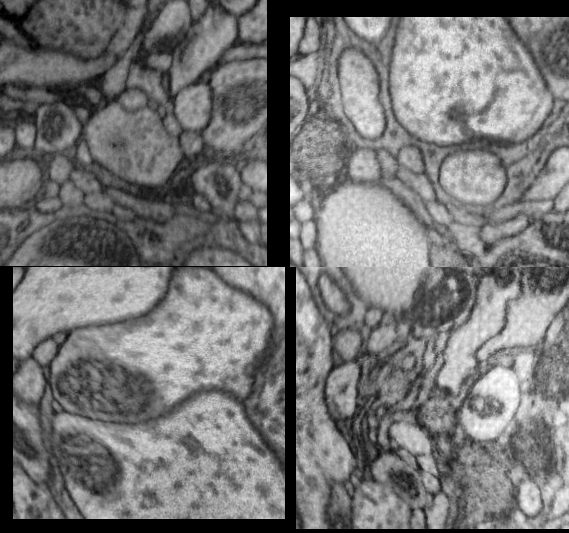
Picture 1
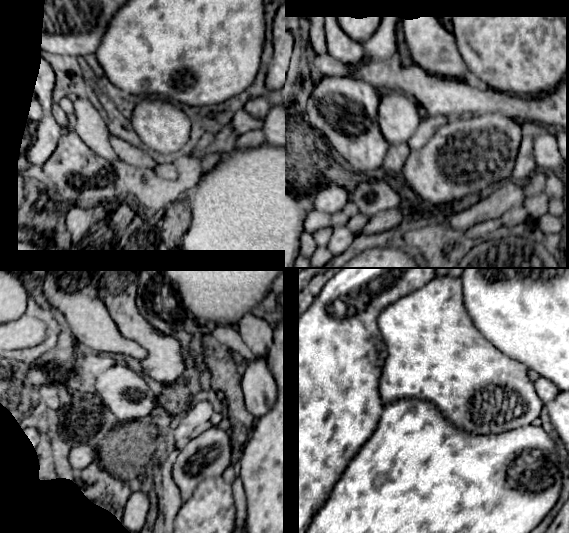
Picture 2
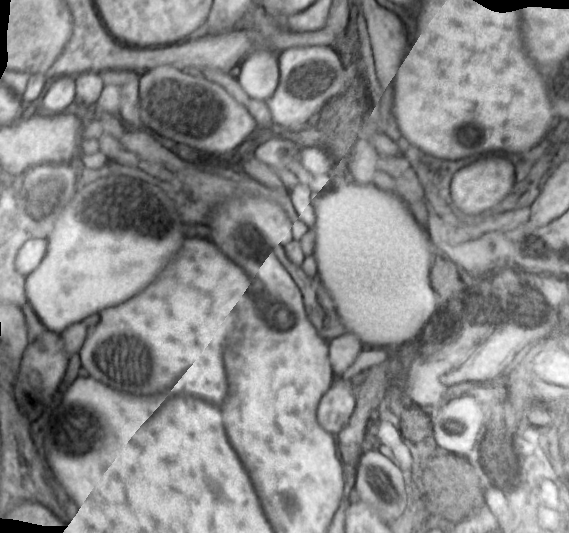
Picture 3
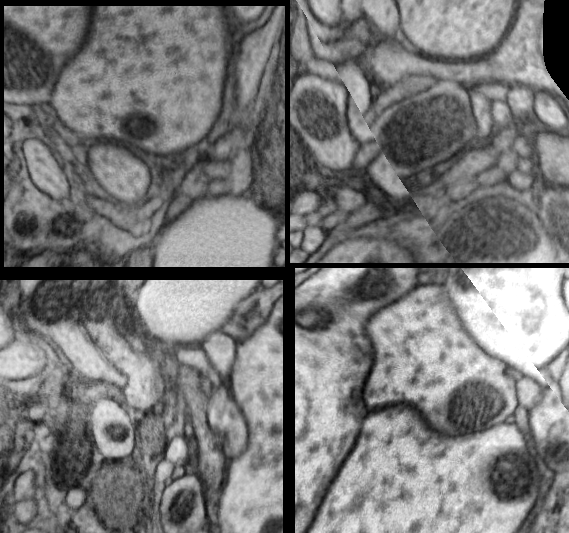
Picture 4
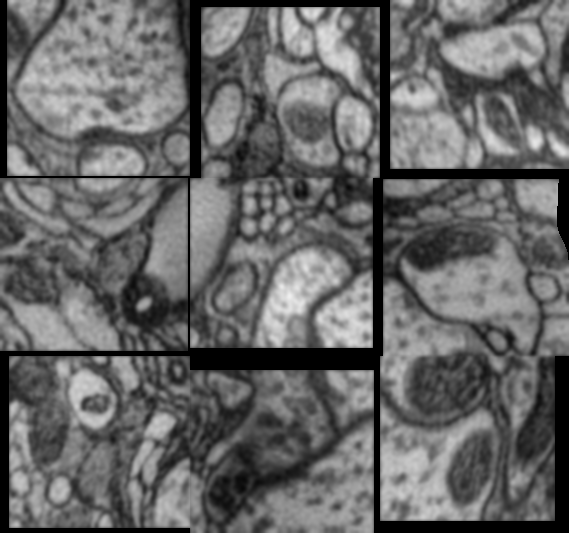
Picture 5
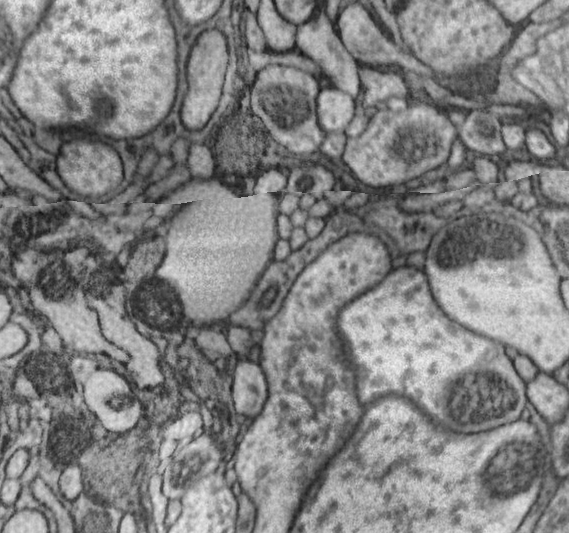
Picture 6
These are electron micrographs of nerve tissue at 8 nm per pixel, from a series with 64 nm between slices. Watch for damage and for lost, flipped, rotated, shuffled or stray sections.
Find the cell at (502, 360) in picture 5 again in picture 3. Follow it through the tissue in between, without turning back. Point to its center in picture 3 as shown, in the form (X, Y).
(42, 366)

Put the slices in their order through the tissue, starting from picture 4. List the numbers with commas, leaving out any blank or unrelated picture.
4, 3, 2, 6, 1, 5

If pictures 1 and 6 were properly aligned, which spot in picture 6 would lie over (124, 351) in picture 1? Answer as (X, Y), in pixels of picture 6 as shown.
(460, 357)

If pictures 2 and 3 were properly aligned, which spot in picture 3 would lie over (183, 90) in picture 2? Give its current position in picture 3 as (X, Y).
(468, 144)

